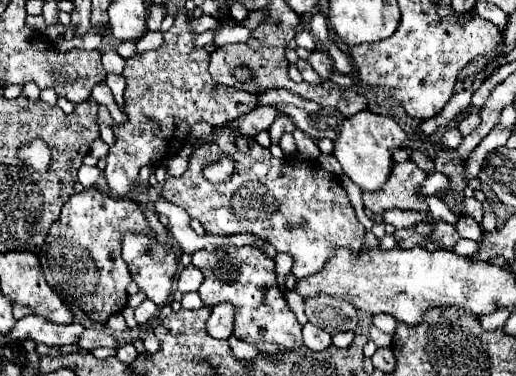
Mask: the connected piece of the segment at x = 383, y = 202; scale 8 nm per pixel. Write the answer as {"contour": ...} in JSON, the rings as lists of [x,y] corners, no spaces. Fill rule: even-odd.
{"contour":[[[404,161],[394,165],[386,185],[374,193],[362,193],[364,207],[374,211],[388,211],[388,209],[416,209],[424,215],[426,211],[426,197],[418,195],[418,187],[426,179],[426,173],[412,161]]]}

